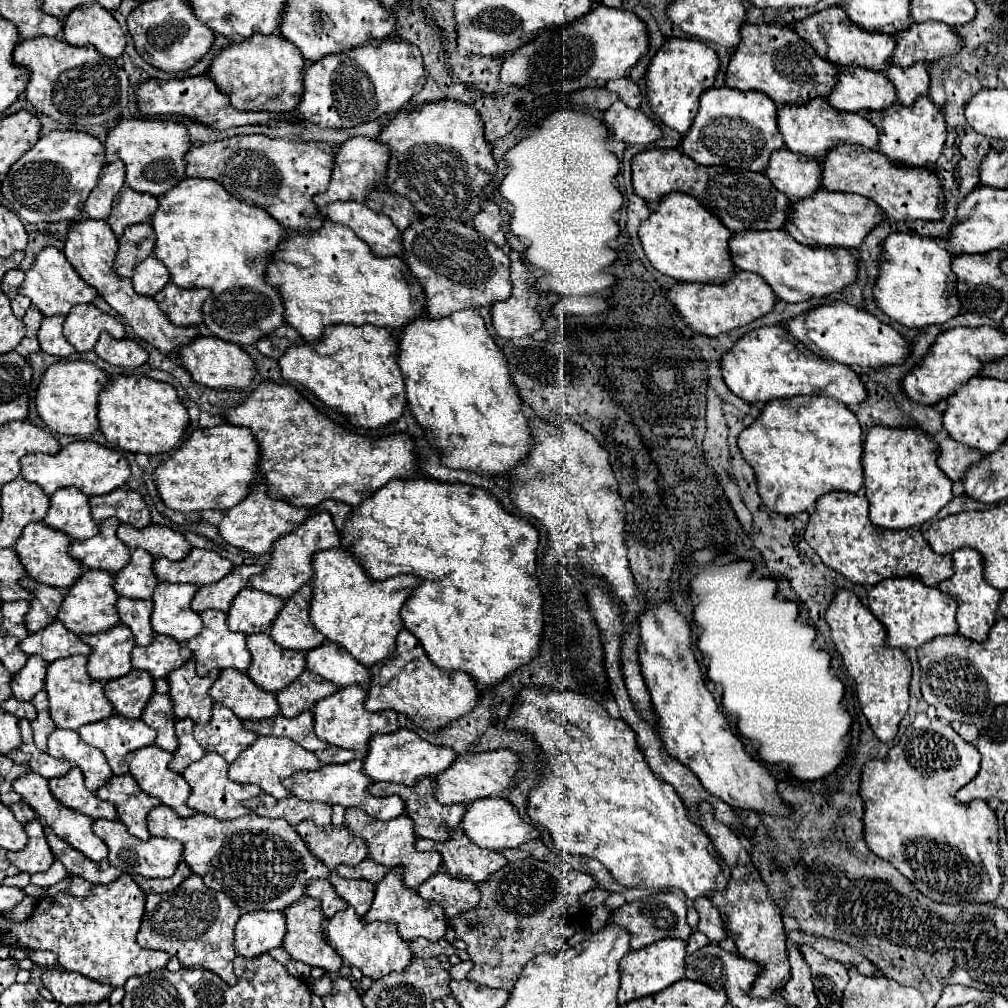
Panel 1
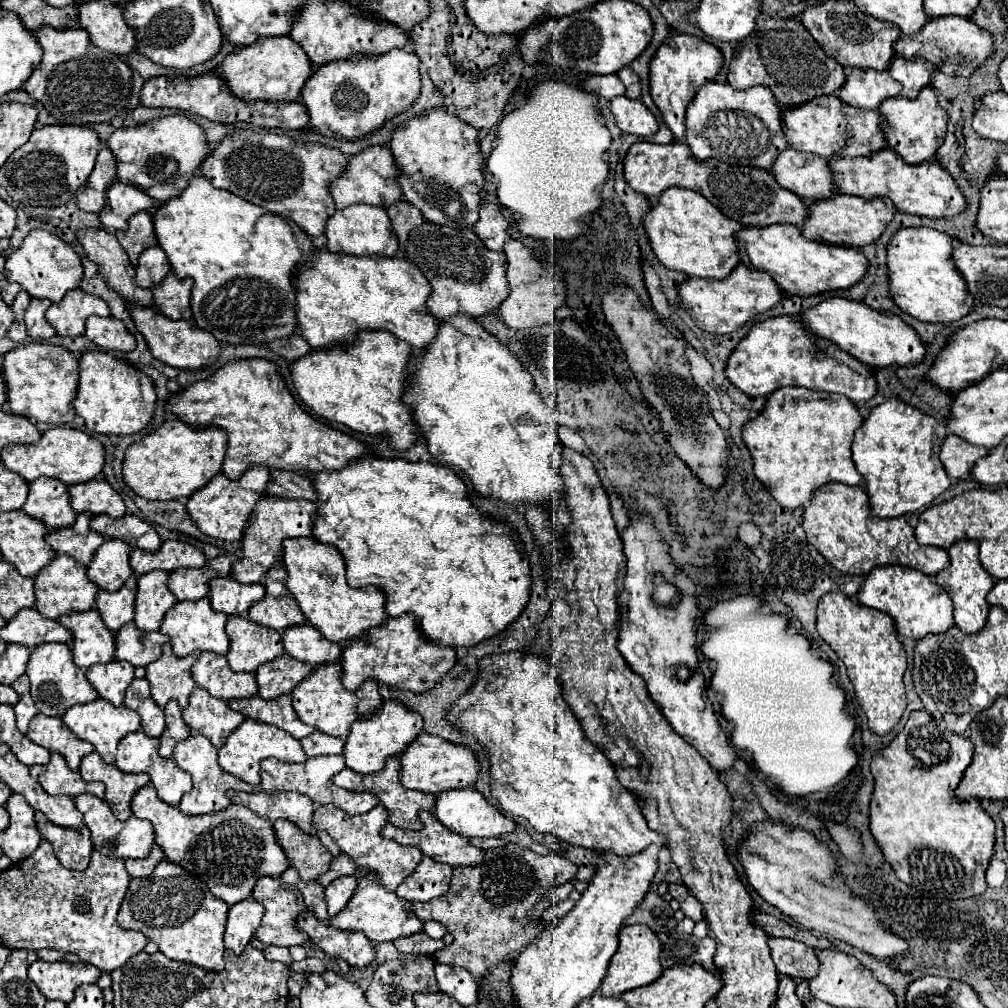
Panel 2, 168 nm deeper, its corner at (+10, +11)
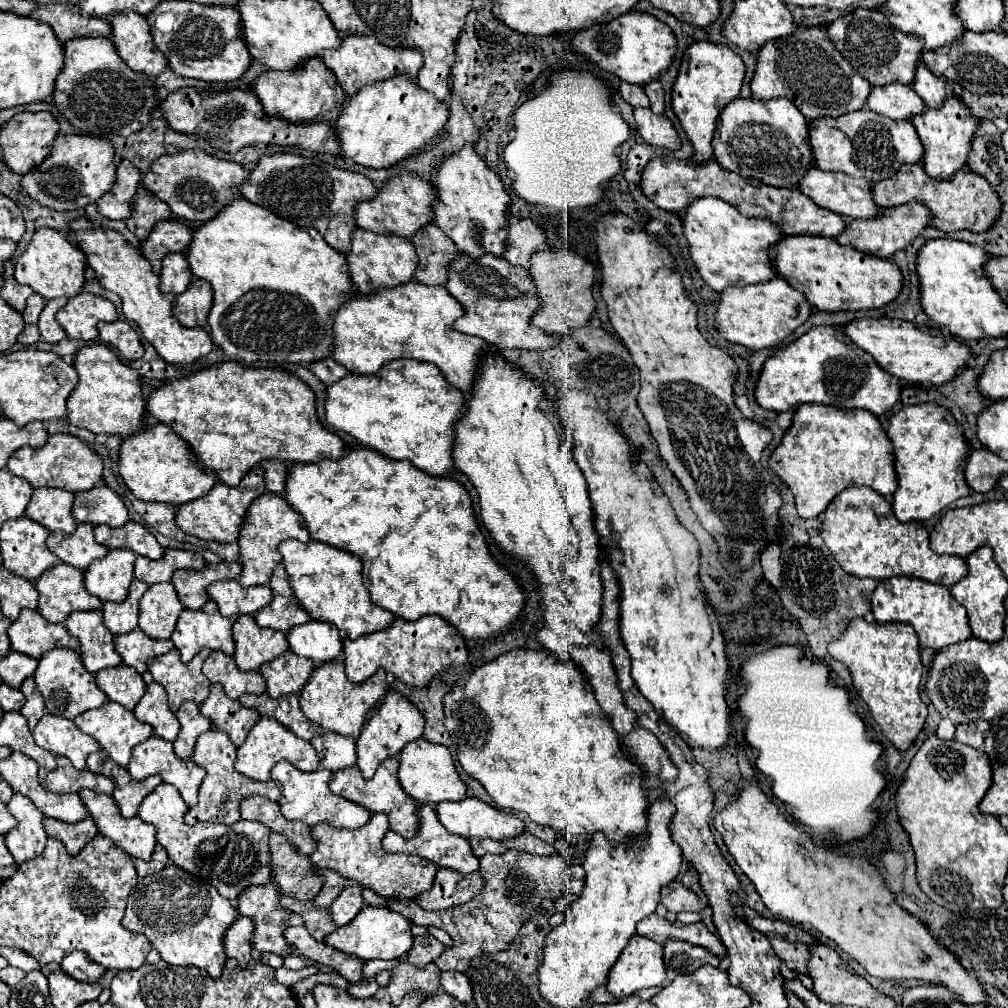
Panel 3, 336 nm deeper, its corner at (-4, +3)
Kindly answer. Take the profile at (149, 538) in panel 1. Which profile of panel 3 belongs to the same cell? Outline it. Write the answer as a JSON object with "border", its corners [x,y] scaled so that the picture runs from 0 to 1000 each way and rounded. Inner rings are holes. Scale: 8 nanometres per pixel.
{"border":[[[131,516],[119,524],[109,524],[105,520],[93,522],[93,534],[97,534],[97,538],[109,546],[125,544],[137,552],[145,552],[151,556],[157,556],[163,550],[163,544],[157,540],[153,530],[145,522]]]}

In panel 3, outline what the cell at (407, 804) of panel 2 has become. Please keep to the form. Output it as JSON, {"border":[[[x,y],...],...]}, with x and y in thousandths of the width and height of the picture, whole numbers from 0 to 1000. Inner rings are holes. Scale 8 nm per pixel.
{"border":[[[389,750],[389,752],[383,752],[377,762],[373,764],[373,768],[367,772],[367,774],[361,774],[355,760],[351,762],[343,762],[339,766],[333,766],[327,774],[327,784],[347,796],[353,796],[361,802],[365,802],[367,806],[381,806],[387,813],[387,823],[397,827],[399,831],[409,831],[413,825],[415,825],[415,810],[413,810],[413,802],[415,798],[403,790],[403,786],[399,784],[395,772],[393,772],[393,764],[395,764],[395,754]]]}

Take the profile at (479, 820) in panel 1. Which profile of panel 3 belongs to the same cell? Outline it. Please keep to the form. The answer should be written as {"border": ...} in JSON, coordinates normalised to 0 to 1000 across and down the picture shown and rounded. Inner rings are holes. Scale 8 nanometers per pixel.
{"border":[[[460,792],[456,796],[435,796],[433,798],[433,808],[440,821],[448,827],[454,827],[458,831],[488,831],[488,833],[502,833],[502,831],[512,831],[520,825],[520,815],[512,812],[506,806],[494,804],[474,792]]]}

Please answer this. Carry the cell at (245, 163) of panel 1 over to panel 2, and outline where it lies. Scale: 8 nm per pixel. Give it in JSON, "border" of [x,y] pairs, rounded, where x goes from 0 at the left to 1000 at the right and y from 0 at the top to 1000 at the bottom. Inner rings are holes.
{"border":[[[234,127],[212,145],[202,163],[198,163],[198,169],[214,187],[222,187],[270,212],[294,220],[306,234],[317,234],[325,214],[331,210],[325,185],[339,171],[341,161],[343,155],[333,147]]]}

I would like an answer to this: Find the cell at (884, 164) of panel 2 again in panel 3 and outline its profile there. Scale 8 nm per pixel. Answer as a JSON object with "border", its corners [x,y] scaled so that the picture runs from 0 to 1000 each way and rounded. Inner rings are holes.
{"border":[[[897,163],[887,177],[867,183],[865,194],[873,206],[895,204],[899,200],[913,200],[925,210],[923,222],[937,230],[946,230],[946,228],[978,230],[980,226],[986,224],[986,218],[990,218],[994,210],[992,194],[990,190],[986,190],[986,187],[980,183],[978,177],[966,171],[950,171],[944,179],[931,179],[931,177],[923,177],[915,167],[915,163]]]}

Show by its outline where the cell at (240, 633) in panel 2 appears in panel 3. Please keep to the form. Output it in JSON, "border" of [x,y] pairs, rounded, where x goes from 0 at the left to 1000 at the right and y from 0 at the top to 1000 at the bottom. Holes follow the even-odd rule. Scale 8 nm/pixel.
{"border":[[[236,611],[230,621],[230,627],[232,627],[232,639],[234,639],[232,655],[234,655],[236,663],[242,667],[256,665],[262,657],[268,657],[286,645],[286,635],[284,635],[282,627],[270,625],[270,623],[258,623],[250,611]]]}

